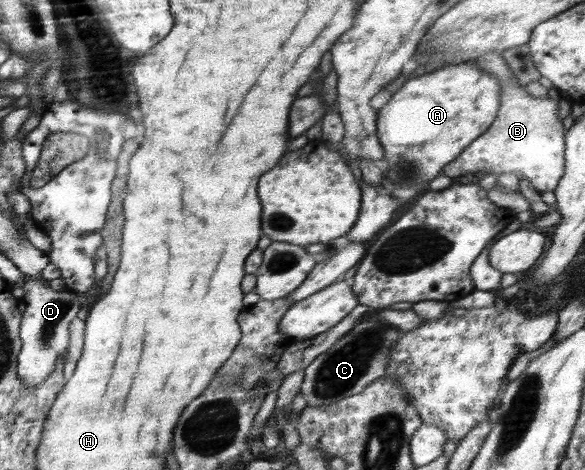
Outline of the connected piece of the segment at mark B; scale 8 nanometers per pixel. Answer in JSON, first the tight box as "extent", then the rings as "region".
{"extent":[441,51,565,192],"region":[[[489,51],[477,57],[476,66],[482,71],[494,74],[500,84],[500,105],[496,120],[484,135],[479,135],[454,161],[451,161],[441,175],[459,179],[462,175],[486,171],[492,175],[514,173],[526,177],[538,192],[554,192],[565,172],[565,133],[563,121],[558,116],[558,101],[549,97],[531,96],[514,77],[504,63],[502,54]]]}

